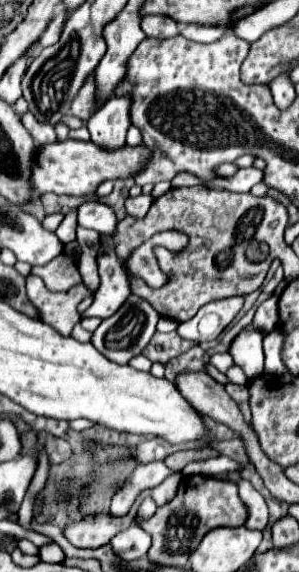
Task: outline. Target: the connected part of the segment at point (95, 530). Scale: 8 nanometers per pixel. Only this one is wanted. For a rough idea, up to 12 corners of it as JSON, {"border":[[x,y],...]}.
{"border":[[143,495],[125,517],[97,515],[65,529],[75,547],[101,547],[135,523]]}

